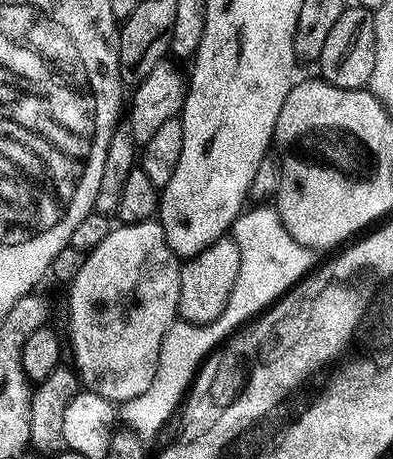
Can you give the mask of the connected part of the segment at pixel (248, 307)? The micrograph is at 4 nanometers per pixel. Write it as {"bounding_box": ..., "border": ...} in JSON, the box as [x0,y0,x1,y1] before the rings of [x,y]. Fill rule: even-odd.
{"bounding_box":[120,204,315,440],"border":[[[258,204],[243,209],[232,227],[232,237],[240,250],[240,272],[236,284],[228,296],[228,304],[216,320],[203,326],[193,326],[190,322],[175,320],[172,328],[160,344],[160,360],[156,364],[156,376],[140,396],[121,403],[120,422],[125,429],[143,440],[154,438],[166,426],[166,421],[183,405],[184,395],[189,391],[199,367],[215,348],[221,347],[239,328],[245,327],[255,316],[272,307],[291,288],[296,287],[315,269],[315,251],[296,244],[288,236],[277,209]],[[254,209],[254,210],[250,210]]]}

